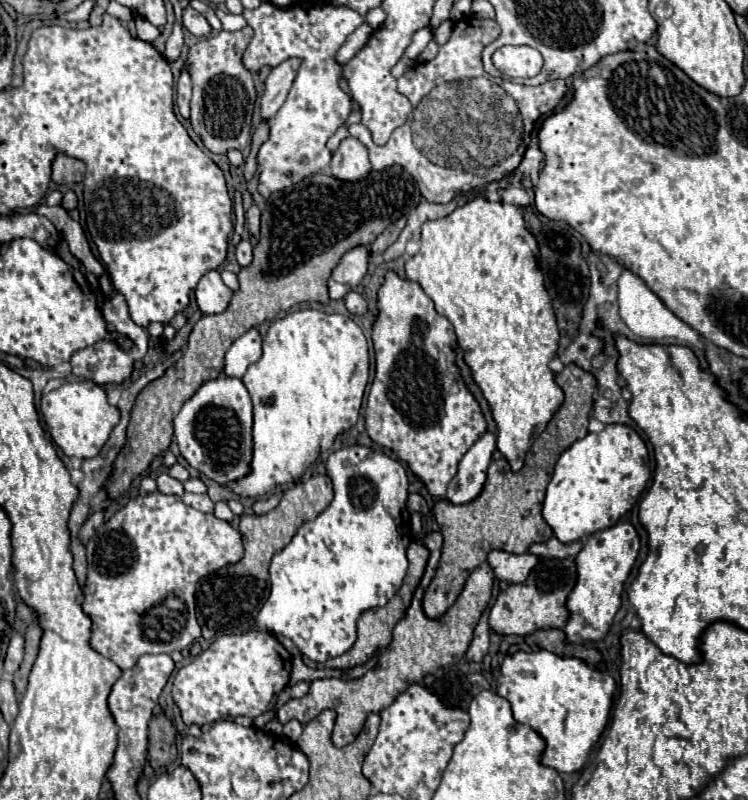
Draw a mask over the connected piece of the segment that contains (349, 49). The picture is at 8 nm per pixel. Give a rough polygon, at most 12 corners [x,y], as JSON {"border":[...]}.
{"border":[[367,22],[349,36],[339,50],[339,64],[349,60],[367,44],[373,28]]}

